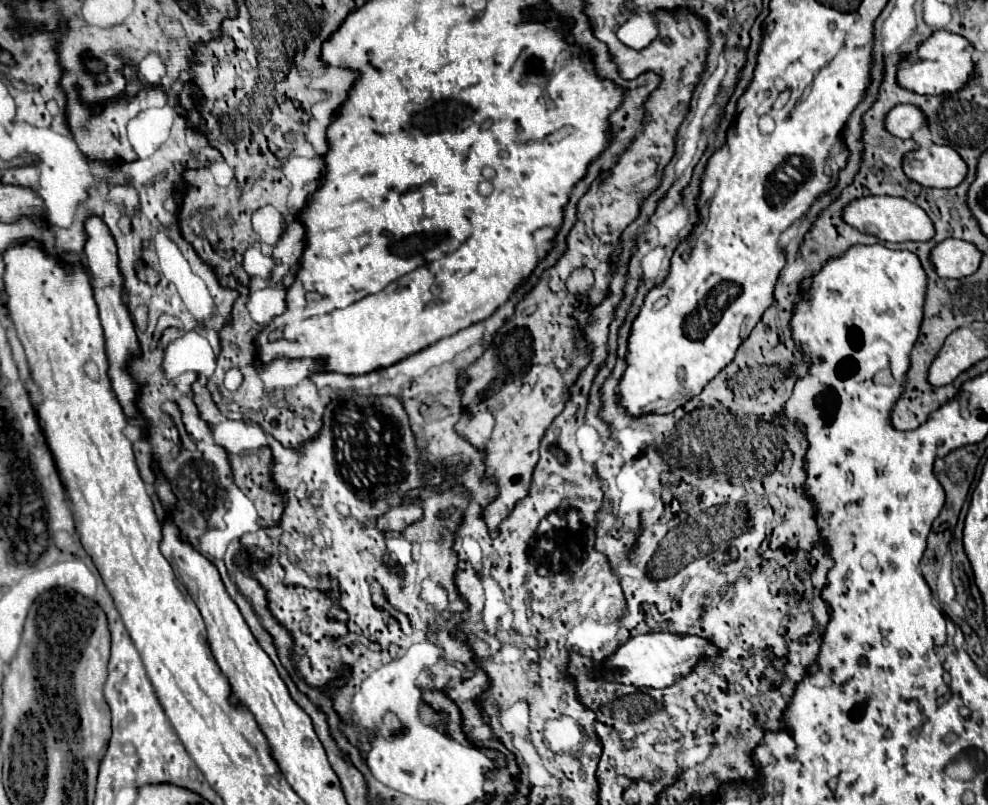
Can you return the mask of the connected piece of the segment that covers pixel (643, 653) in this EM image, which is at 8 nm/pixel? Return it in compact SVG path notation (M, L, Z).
M649 632L641 636L633 636L625 640L609 658L605 658L603 666L595 672L599 680L631 684L631 686L649 686L649 688L665 688L671 686L679 676L685 676L693 670L697 660L705 656L715 656L719 650L705 638L699 636L675 636L669 632Z

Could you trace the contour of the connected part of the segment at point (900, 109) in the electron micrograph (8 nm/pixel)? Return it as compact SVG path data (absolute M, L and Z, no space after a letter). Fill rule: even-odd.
M909 104L893 106L893 110L889 110L889 114L885 116L887 132L897 138L911 138L911 134L923 126L927 126L923 112Z

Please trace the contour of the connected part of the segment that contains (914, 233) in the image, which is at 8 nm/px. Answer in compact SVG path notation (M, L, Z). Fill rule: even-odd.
M865 196L865 198L857 198L853 202L849 202L843 208L843 216L841 216L849 226L857 228L859 232L865 234L873 234L883 242L927 242L929 238L933 238L935 228L933 222L929 220L929 216L925 214L923 208L919 208L917 204L905 200L905 198L895 198L895 196Z

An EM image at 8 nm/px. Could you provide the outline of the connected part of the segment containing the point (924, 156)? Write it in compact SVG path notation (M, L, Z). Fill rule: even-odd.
M951 146L917 148L903 156L903 172L911 182L929 188L953 188L965 174L967 164Z

